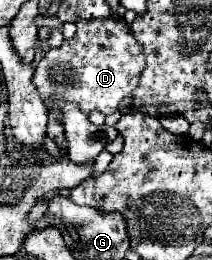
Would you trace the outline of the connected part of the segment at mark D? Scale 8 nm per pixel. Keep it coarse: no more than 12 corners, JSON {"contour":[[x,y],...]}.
{"contour":[[122,18],[78,20],[36,66],[54,98],[112,114],[132,96],[144,50]]}

